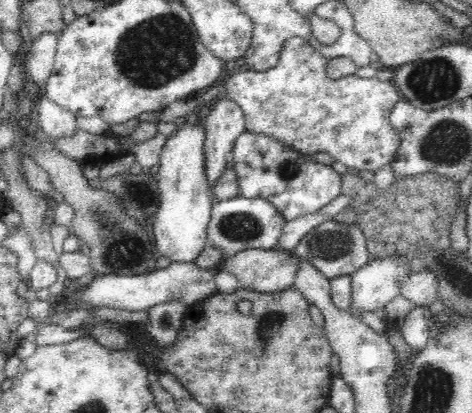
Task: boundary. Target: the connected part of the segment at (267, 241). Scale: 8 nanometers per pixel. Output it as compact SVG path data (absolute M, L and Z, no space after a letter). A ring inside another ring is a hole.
M235 197L214 202L211 218L208 222L207 246L220 249L228 259L240 250L274 249L280 239L284 224L284 216L267 198Z

